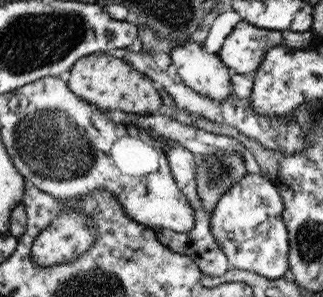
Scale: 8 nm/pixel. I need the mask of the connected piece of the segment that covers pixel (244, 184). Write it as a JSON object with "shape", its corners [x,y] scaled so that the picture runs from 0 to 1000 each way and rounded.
{"shape":[[[765,582],[678,667],[650,724],[650,764],[669,818],[715,902],[789,912],[833,943],[882,933],[898,909],[898,822],[873,714],[876,673],[851,606],[805,582]]]}

